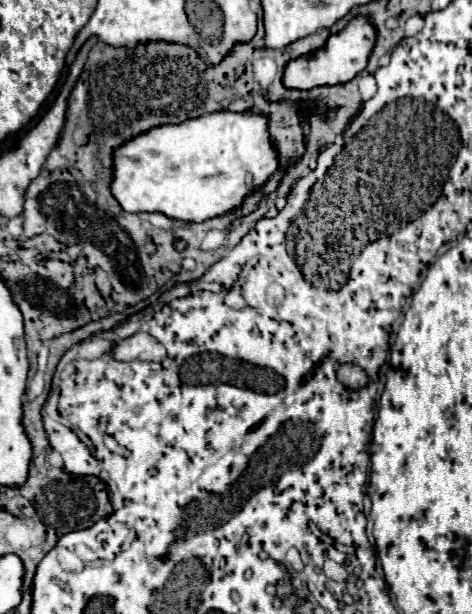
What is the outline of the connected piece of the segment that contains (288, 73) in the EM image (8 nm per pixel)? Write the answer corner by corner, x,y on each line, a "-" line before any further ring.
354,17
344,31
332,35
324,49
316,51
310,59
298,57
286,65
284,71
284,85
294,89
312,89
316,85
336,85
346,83
352,77
356,77
368,61
368,55
372,53
372,47
376,43
376,29
368,23
366,17

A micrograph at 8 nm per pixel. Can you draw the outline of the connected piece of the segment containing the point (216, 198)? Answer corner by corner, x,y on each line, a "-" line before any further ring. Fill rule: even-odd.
218,111
188,119
180,125
164,125
132,139
114,151
112,193
128,213
164,213
172,219
202,223
234,209
240,209
252,191
260,189
278,169
280,153
268,133
268,117
264,113
232,113

